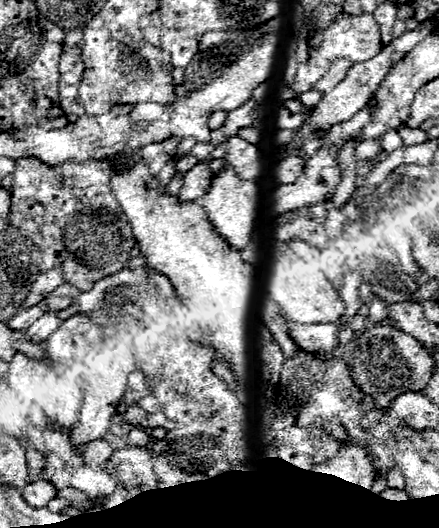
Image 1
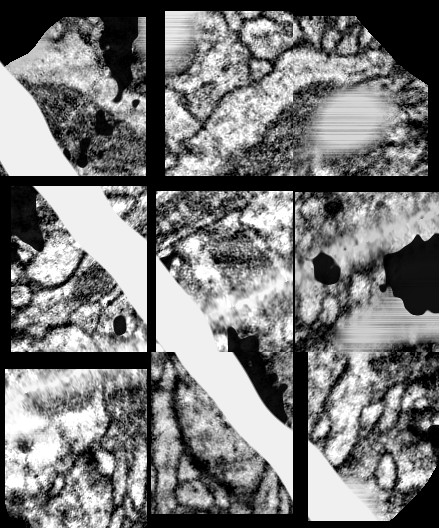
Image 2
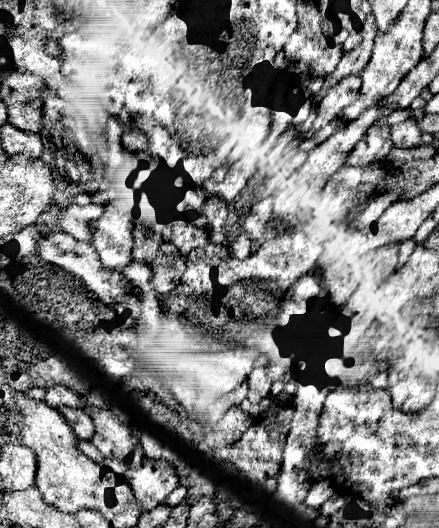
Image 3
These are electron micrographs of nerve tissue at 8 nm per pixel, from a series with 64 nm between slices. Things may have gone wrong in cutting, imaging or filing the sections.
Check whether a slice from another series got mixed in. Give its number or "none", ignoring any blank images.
none

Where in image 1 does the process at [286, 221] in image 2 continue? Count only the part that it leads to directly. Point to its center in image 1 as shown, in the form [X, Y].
[232, 204]

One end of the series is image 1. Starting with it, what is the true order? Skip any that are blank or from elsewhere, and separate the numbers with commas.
1, 3, 2

